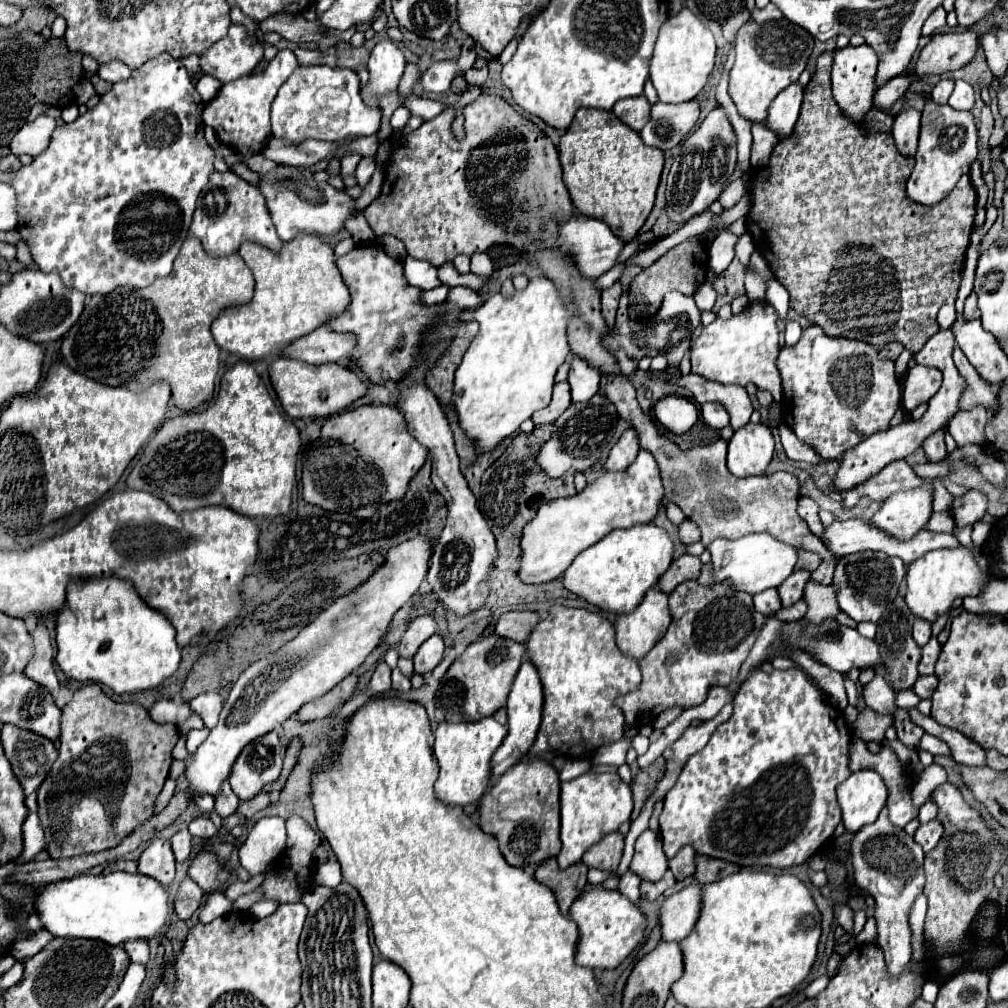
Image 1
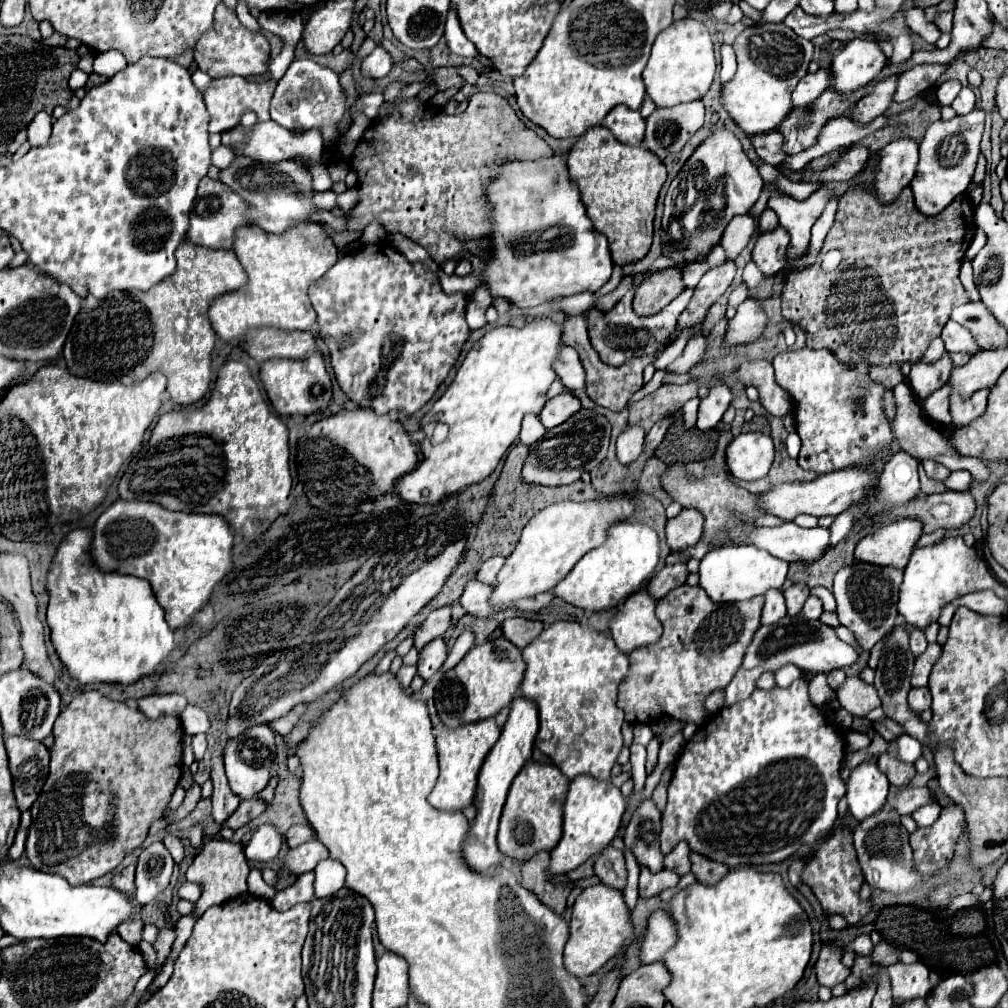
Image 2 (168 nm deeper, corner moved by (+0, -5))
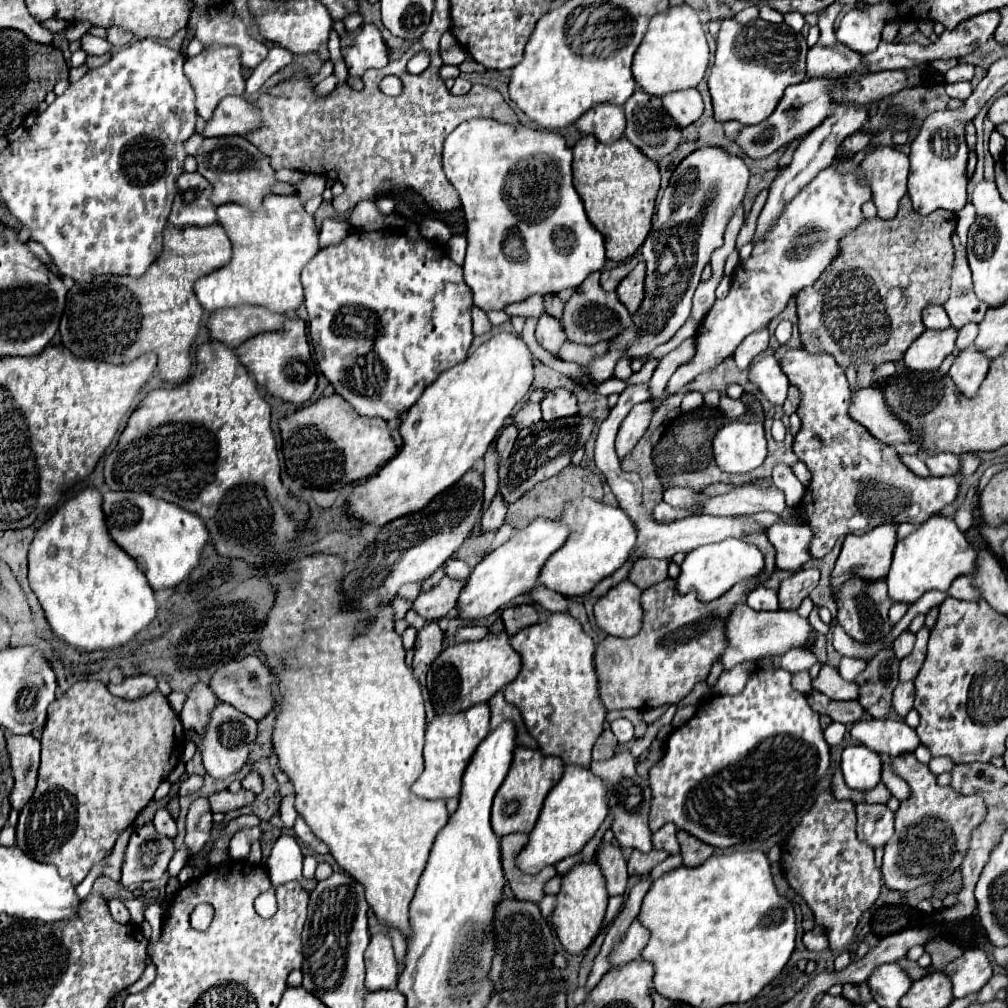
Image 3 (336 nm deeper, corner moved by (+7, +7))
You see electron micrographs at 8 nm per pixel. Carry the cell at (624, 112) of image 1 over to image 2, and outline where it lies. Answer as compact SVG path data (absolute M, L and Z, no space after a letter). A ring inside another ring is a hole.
M616 106L604 120L602 126L610 128L616 140L630 146L640 146L644 138L644 118L638 110Z

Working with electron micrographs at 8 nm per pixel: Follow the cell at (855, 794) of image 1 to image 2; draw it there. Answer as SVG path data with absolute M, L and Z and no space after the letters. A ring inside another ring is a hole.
M862 762L854 768L854 772L848 778L848 812L854 820L862 822L868 816L882 810L886 804L890 782L884 772L878 770L872 762Z

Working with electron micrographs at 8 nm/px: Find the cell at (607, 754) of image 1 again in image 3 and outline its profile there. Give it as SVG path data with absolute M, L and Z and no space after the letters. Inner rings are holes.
M623 750L623 752L617 752L609 760L593 762L591 772L595 772L595 776L605 780L605 784L607 784L607 790L609 790L607 802L609 802L609 810L613 814L611 830L613 830L619 846L649 852L653 848L651 830L647 826L647 816L649 816L649 808L651 808L651 788L649 788L649 782L635 772L635 758L631 756L631 752Z

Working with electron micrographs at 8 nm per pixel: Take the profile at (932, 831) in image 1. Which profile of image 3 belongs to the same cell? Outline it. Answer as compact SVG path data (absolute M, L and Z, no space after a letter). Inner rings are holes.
M903 754L895 758L885 756L885 760L891 760L891 764L895 764L893 770L909 784L911 796L907 800L901 800L899 810L895 812L895 836L887 842L883 856L883 882L887 888L899 892L907 892L931 882L941 882L949 878L957 868L961 868L963 856L969 848L971 832L983 822L983 816L987 814L985 802L979 796L963 796L955 792L951 786L939 786L929 766L921 764L913 754Z

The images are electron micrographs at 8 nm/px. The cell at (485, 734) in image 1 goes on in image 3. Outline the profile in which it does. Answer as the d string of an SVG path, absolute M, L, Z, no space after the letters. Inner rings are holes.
M475 704L465 712L435 716L425 732L425 770L413 784L413 792L427 800L457 798L461 792L461 776L471 762L477 746L489 734L489 704Z

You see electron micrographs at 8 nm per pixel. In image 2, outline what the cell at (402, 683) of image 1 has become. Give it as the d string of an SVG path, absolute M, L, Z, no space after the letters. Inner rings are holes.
M402 666L402 668L398 670L396 678L398 678L398 682L402 684L402 688L404 688L404 690L408 690L408 688L410 688L410 682L412 682L414 674L416 674L416 666Z

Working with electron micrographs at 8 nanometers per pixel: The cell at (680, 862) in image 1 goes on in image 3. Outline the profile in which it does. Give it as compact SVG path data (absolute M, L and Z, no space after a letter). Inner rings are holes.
M665 824L657 832L653 832L653 848L655 850L667 850L669 854L679 854L679 842L675 838L675 824Z

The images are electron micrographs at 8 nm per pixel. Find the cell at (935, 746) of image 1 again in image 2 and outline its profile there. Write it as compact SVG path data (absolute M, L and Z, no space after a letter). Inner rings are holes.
M902 734L900 738L896 738L896 742L898 742L896 756L902 762L916 762L922 756L922 744L916 738L912 738L908 734Z

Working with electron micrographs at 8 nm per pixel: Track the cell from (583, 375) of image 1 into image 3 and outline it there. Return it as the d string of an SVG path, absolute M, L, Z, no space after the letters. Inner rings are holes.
M541 314L541 316L539 316L535 336L537 336L537 342L539 342L545 350L549 350L551 354L555 354L555 352L561 348L561 344L565 342L563 328L561 328L559 320L555 320L553 316L547 316L547 314Z

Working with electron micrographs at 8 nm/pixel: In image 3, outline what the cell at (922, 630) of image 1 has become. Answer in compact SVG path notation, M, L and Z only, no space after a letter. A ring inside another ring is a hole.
M909 630L901 632L901 634L897 636L897 640L893 642L895 656L897 656L899 660L901 660L901 658L905 658L905 656L909 656L909 654L911 654L911 650L913 650L913 644L915 644L915 634L913 634L913 632L909 632Z

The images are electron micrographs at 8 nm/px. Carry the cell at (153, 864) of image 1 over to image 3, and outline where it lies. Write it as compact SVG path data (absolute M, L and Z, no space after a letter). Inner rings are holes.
M153 822L139 826L129 838L123 866L121 884L133 886L147 880L159 880L175 854L173 840L155 832Z

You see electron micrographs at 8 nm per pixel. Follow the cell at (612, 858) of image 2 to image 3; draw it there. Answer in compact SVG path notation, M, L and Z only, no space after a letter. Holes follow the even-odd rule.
M603 842L597 850L597 856L595 856L595 862L601 866L601 872L607 880L607 892L609 896L617 896L617 894L623 894L625 888L627 888L627 864L623 860L623 854L621 854L621 848L619 846L613 846L609 842Z

